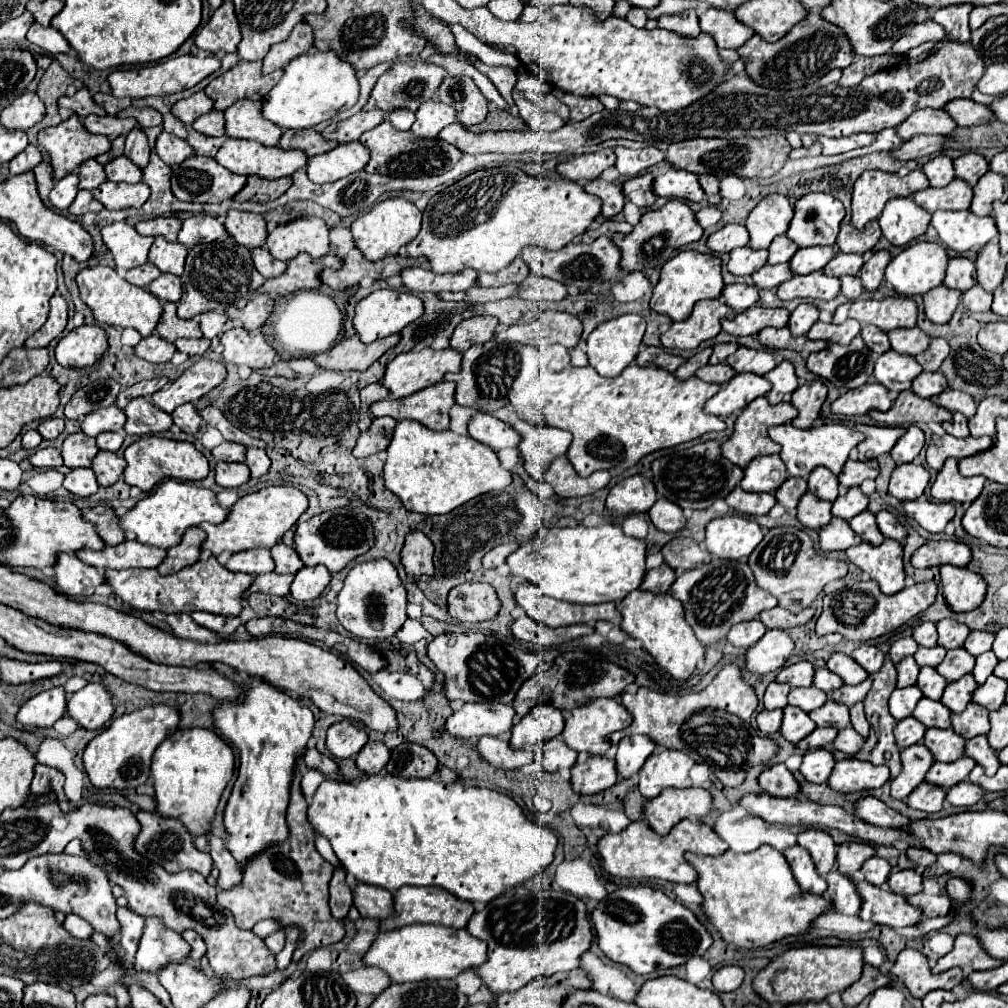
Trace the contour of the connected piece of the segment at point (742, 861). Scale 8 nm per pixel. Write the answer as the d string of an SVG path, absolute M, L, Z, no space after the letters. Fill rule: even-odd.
M768 844L746 854L728 850L720 856L698 856L686 852L686 860L698 872L696 884L704 898L702 912L708 922L720 932L724 942L740 948L758 948L790 934L804 934L810 922L830 906L822 896L804 894L784 854Z

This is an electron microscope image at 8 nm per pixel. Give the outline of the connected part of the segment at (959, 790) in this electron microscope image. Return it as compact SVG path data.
M966 780L962 784L956 784L954 788L950 788L946 794L946 798L950 800L952 806L972 806L982 796L984 796L982 788L978 788L978 784L970 784Z

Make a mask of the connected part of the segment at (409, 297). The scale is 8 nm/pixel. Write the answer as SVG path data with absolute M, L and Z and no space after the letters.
M384 288L384 290L374 290L370 296L366 296L364 300L360 300L356 304L356 316L354 316L354 328L360 336L362 342L374 342L378 338L384 338L384 336L390 336L390 334L396 334L400 332L404 326L408 326L410 322L418 320L424 312L424 304L422 300L412 294L412 292L404 292L404 290L390 290L390 288Z

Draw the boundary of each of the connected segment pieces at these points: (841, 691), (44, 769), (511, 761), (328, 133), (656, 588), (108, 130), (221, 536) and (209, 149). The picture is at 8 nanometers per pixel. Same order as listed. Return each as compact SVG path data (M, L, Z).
M868 676L862 684L854 684L854 686L844 684L844 686L838 688L836 692L832 692L832 698L838 700L838 702L842 702L842 704L846 704L846 706L854 706L856 702L864 700L864 696L866 696L868 690L870 690L870 684L872 684L870 676Z
M36 764L34 766L32 794L40 796L40 794L44 794L48 790L54 790L58 794L58 804L60 804L62 812L68 812L68 798L66 798L62 786L64 786L64 774L58 768L44 766L44 764Z
M494 736L480 738L476 744L476 752L484 762L502 770L516 770L534 760L534 754L530 750L512 750L506 738Z
M370 110L370 112L358 112L346 120L340 122L332 122L328 128L324 128L322 136L328 140L336 140L336 142L354 142L358 140L366 130L376 128L380 122L386 120L386 112L378 112L378 110Z
M662 564L660 568L646 572L640 590L654 592L654 594L666 594L670 590L670 586L674 584L674 580L676 580L676 572L672 568L668 568L666 564Z
M90 114L84 120L84 126L92 134L102 134L108 136L110 140L118 136L126 136L138 122L134 118L118 118L118 116L94 116Z
M268 486L254 494L242 496L228 512L222 524L200 524L206 532L202 548L210 550L214 556L222 552L242 552L250 548L272 548L284 532L298 520L298 516L308 508L306 496L294 486Z
M188 126L188 138L186 142L194 148L196 154L200 156L216 156L218 148L224 144L226 136L214 138L214 136L202 136L202 132L194 132L192 126Z

